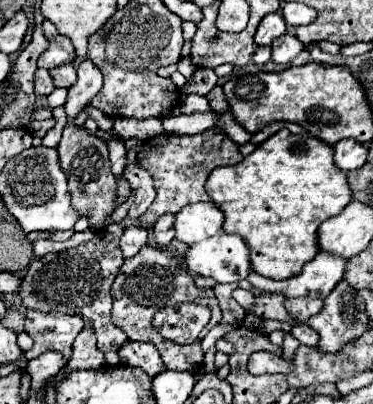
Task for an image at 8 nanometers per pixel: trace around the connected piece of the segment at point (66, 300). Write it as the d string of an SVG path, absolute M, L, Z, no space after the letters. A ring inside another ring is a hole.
M111 223L105 227L105 231L99 231L95 239L87 245L75 247L73 255L63 253L49 253L37 261L33 261L27 267L25 277L21 279L19 297L23 299L23 305L27 309L35 311L61 311L67 315L79 315L93 323L93 331L97 337L97 347L103 353L117 351L127 337L119 327L111 323L111 295L109 289L113 285L113 279L123 265L123 255L119 249L123 227L119 223Z

